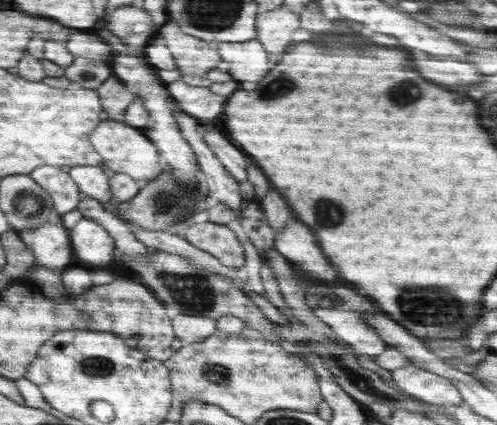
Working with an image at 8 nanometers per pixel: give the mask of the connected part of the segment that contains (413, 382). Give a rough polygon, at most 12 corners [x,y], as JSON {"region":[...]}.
{"region":[[412,362],[391,372],[400,389],[453,407],[463,399],[451,379]]}

